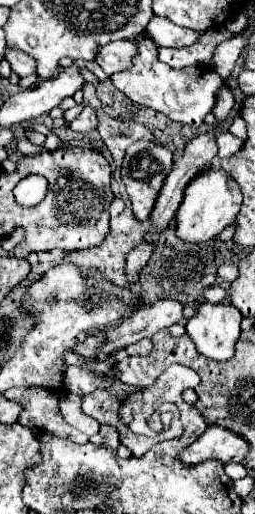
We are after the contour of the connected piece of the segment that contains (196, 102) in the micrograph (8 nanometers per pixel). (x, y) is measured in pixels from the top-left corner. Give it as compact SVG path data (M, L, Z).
M140 34L136 36L136 40L138 40L138 58L134 58L134 66L122 74L112 76L112 84L120 92L124 92L132 102L140 106L154 108L162 112L164 116L182 124L190 124L190 126L194 124L198 126L206 114L212 114L220 90L228 84L214 68L188 66L182 70L174 70L168 64L158 60L156 44L150 42L148 36Z

